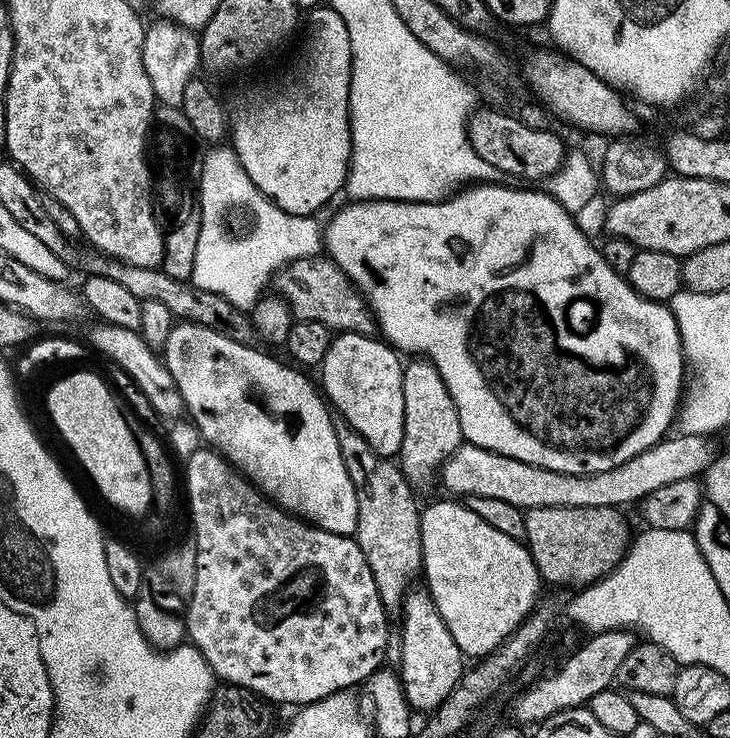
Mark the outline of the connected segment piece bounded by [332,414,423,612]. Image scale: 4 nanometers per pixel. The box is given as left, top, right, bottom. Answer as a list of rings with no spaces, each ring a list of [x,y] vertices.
[[[335,415],[332,425],[338,438],[343,465],[346,466],[347,476],[354,485],[357,499],[358,526],[353,537],[366,558],[385,611],[397,611],[406,598],[408,580],[413,578],[415,572],[417,575],[423,565],[421,507],[413,494],[413,485],[408,483],[404,472],[393,459],[378,455],[366,440],[349,426],[343,416]]]

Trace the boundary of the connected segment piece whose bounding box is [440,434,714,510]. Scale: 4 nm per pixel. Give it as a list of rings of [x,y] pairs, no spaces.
[[[672,434],[659,440],[642,454],[630,458],[630,462],[622,462],[622,466],[614,466],[598,474],[562,474],[558,470],[546,470],[542,466],[524,463],[520,459],[464,442],[441,465],[440,482],[458,496],[481,494],[483,497],[501,499],[502,502],[518,506],[521,510],[546,506],[610,508],[632,503],[635,505],[670,482],[691,480],[703,473],[714,456],[708,440],[709,437],[704,434]]]

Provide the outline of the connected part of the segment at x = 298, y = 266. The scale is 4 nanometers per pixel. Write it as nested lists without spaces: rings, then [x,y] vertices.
[[[327,255],[303,256],[285,264],[274,277],[274,292],[285,300],[296,320],[322,322],[322,326],[336,334],[353,332],[370,337],[377,335],[376,320],[364,301],[364,295]]]

